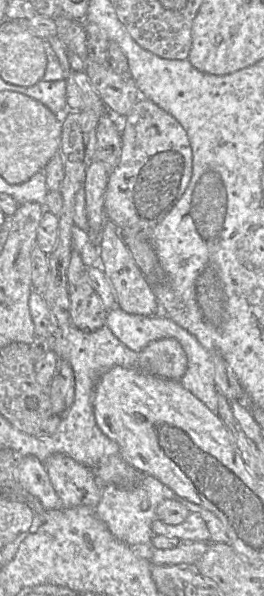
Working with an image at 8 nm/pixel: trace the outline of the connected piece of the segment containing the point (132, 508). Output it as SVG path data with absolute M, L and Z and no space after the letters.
M142 475L142 481L140 481L137 486L130 489L123 489L114 485L107 485L103 487L101 501L96 506L96 514L106 524L113 536L118 540L129 545L151 545L151 538L154 536L152 525L154 521L158 520L158 506L165 500L177 501L178 499L183 502L194 503L177 495L173 490L154 476Z

